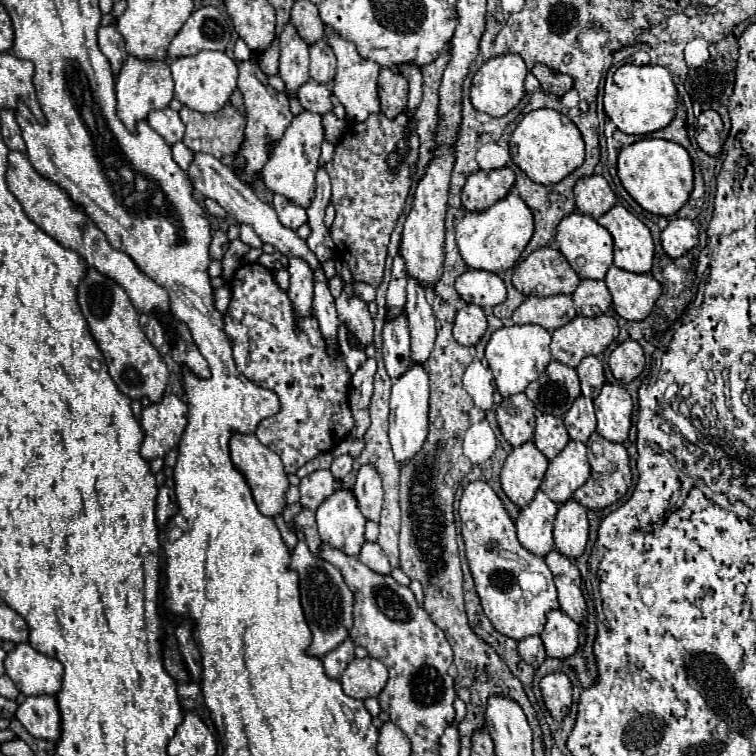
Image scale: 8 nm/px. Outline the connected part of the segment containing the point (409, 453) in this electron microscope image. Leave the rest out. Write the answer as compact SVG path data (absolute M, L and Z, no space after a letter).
M414 364L402 378L394 380L390 396L390 446L398 464L410 462L428 436L428 376L424 366Z

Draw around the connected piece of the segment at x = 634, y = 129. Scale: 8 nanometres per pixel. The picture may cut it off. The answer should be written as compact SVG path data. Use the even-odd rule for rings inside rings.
M624 64L606 78L604 112L624 134L650 134L666 128L676 114L676 86L664 66Z

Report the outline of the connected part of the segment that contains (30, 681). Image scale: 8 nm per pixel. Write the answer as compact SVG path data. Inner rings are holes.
M16 644L4 660L6 674L26 696L56 694L62 684L62 664L36 652L30 644Z

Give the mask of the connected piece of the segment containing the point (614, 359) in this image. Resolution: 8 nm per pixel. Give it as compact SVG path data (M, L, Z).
M626 340L626 342L618 344L608 358L608 366L616 380L632 382L646 366L640 344L634 340Z

